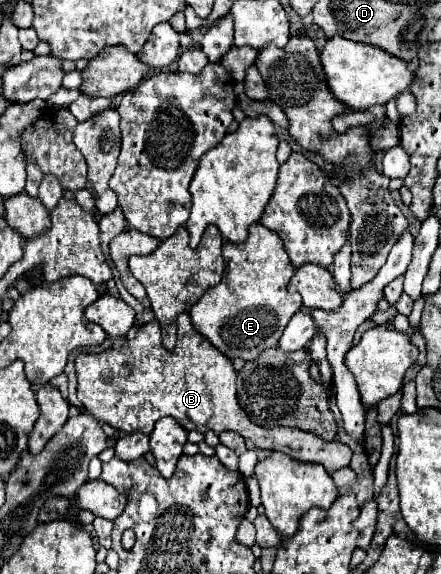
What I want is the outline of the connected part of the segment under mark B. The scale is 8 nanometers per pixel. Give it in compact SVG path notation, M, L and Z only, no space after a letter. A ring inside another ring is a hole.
M187 312L179 316L177 346L173 352L161 348L159 322L153 320L141 328L141 336L127 340L117 350L79 354L75 358L75 370L79 380L77 398L83 408L97 420L107 422L125 434L149 434L159 418L171 416L185 430L199 430L203 434L207 430L215 430L217 434L233 430L253 442L259 450L283 452L299 462L323 464L329 474L351 462L351 448L337 440L323 442L315 434L289 426L264 428L253 424L237 400L237 372L233 362L195 332Z

